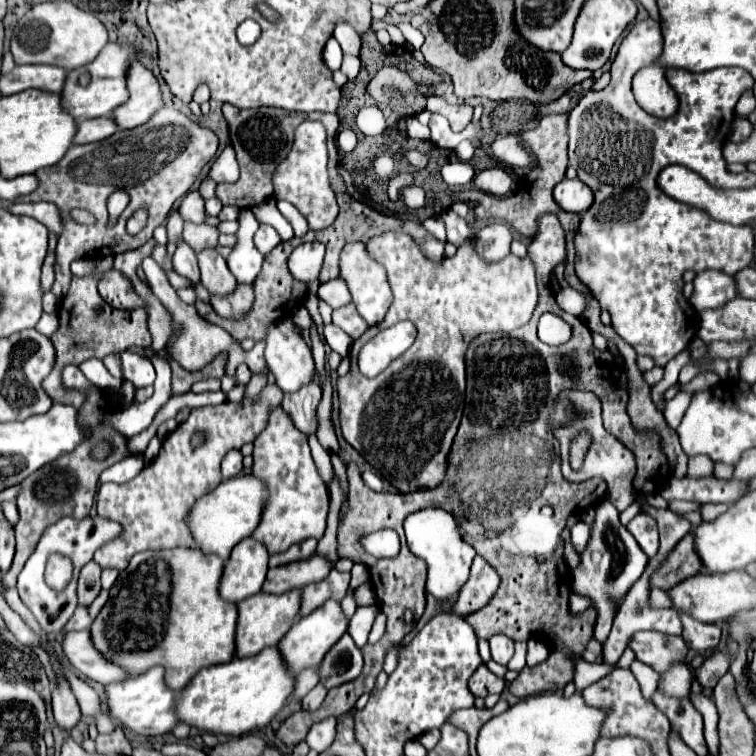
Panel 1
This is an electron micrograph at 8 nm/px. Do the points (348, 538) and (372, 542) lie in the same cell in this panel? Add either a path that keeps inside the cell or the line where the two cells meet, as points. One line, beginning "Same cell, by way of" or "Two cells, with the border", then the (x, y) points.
Two cells, with the border (359, 539), (361, 547), (373, 557), (391, 558), (396, 557), (398, 553)

